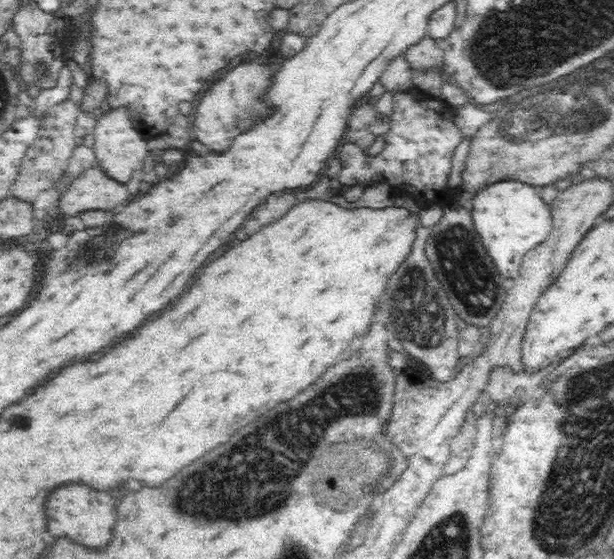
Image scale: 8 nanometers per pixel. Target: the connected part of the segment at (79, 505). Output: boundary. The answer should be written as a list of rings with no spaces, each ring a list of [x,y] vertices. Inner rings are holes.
[[[80,481],[52,487],[44,497],[42,507],[46,515],[46,529],[52,535],[70,531],[70,535],[74,535],[74,539],[82,539],[82,543],[102,543],[102,539],[106,539],[106,531],[110,531],[110,523],[114,523],[112,497],[102,489],[94,489],[92,485]]]

